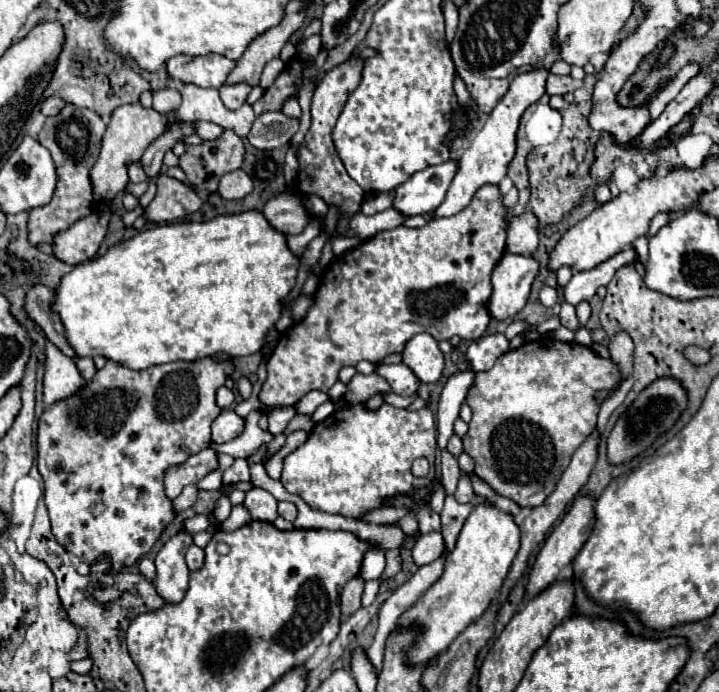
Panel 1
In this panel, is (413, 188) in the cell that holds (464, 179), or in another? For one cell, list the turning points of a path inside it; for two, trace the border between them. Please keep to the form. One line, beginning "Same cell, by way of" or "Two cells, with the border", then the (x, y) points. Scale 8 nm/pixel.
Two cells, with the border (431, 214), (438, 205), (442, 204), (446, 191), (448, 191), (450, 183), (454, 180), (454, 175), (456, 175), (458, 170), (457, 161)

